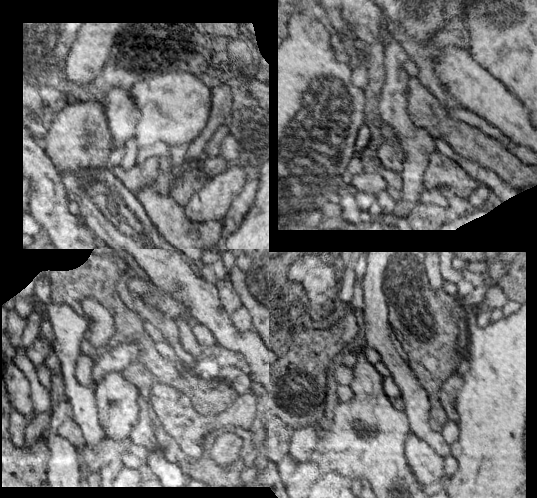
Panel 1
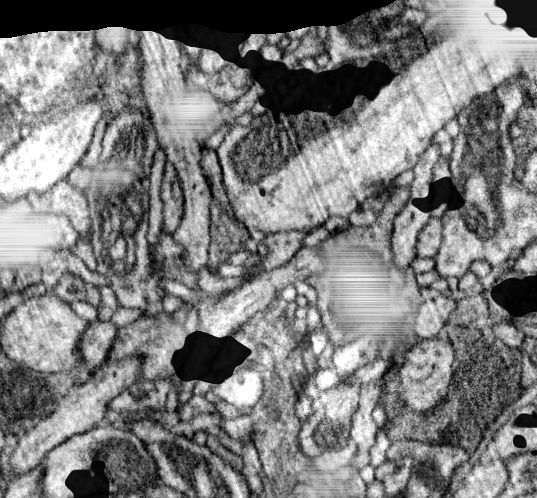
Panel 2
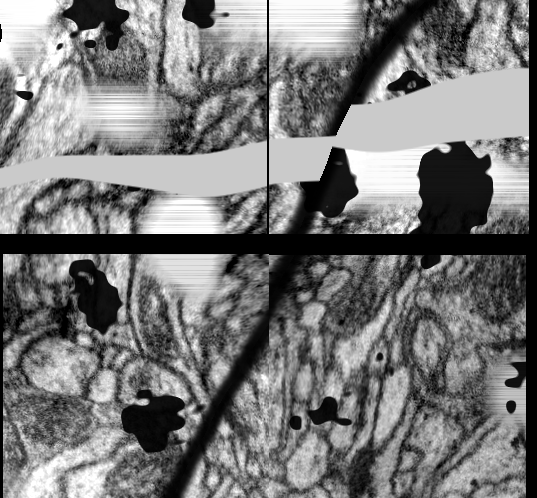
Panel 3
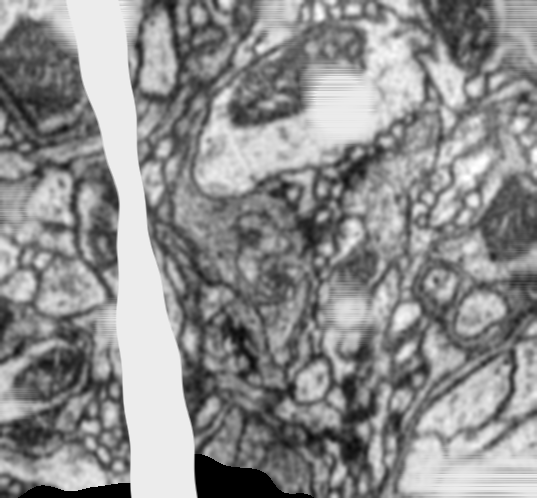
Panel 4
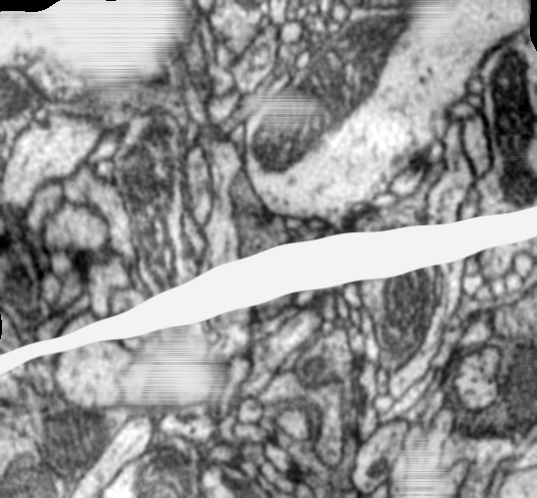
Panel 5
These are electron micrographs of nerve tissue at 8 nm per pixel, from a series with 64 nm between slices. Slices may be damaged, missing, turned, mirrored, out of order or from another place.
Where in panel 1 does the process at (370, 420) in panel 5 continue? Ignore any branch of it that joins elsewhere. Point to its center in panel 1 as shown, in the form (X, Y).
(141, 433)

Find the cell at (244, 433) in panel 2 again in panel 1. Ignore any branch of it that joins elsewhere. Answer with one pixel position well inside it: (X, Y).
(207, 369)

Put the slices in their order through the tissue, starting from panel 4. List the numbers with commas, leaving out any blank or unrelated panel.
4, 3, 1, 5, 2

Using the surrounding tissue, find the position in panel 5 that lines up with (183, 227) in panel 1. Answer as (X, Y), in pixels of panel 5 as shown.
(109, 224)

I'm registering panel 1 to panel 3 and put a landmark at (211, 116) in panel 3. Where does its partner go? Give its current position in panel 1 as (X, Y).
(387, 46)

